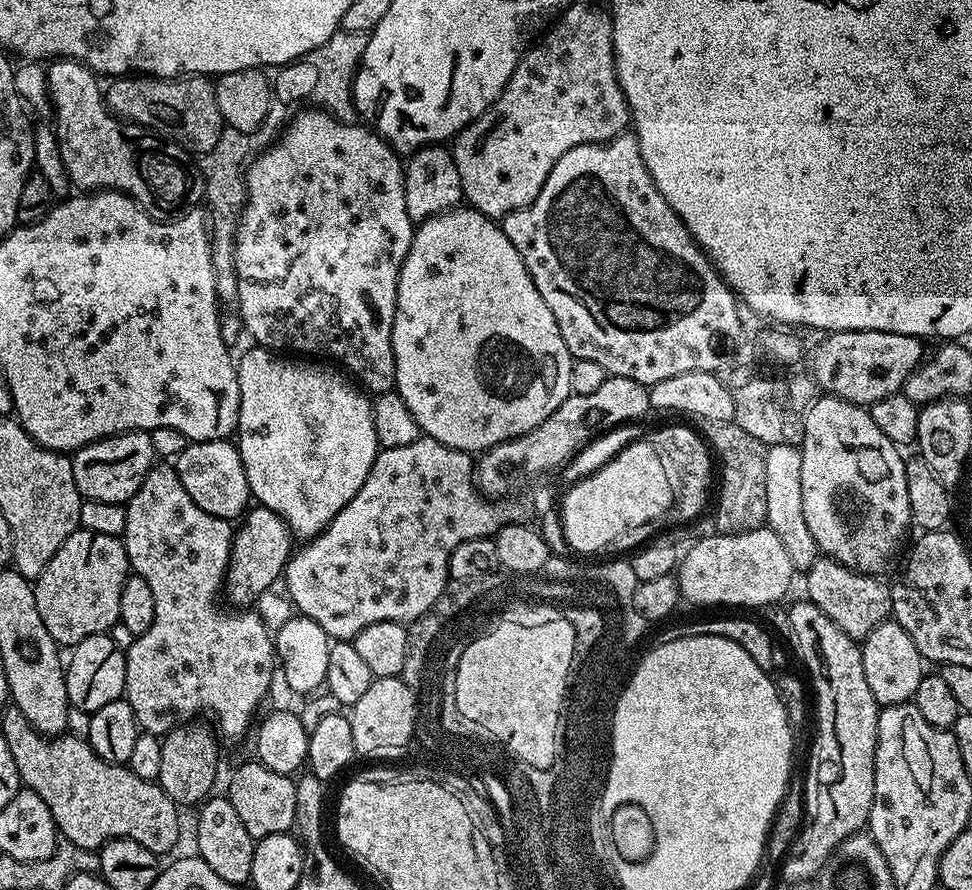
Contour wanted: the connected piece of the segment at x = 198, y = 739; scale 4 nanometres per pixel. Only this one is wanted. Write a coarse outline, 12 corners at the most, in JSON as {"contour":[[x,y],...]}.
{"contour":[[182,724],[161,739],[156,782],[182,808],[218,774],[217,733]]}

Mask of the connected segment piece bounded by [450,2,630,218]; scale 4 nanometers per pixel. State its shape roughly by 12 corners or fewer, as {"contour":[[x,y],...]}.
{"contour":[[574,2],[456,133],[463,199],[535,202],[629,124],[611,15]]}

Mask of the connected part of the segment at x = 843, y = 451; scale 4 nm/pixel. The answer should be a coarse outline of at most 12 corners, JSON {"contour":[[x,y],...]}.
{"contour":[[813,399],[802,518],[880,574],[912,524],[905,457],[867,407]]}

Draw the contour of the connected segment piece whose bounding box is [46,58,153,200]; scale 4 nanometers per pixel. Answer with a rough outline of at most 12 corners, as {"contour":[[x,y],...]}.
{"contour":[[79,60],[46,68],[71,187],[132,195],[130,150],[152,129],[117,118]]}

